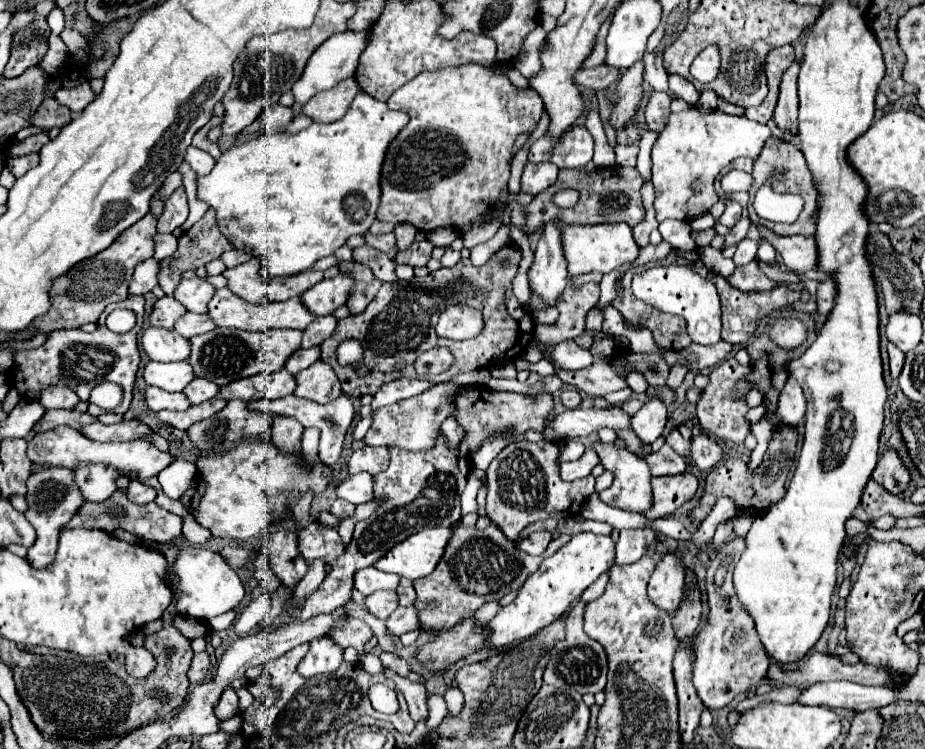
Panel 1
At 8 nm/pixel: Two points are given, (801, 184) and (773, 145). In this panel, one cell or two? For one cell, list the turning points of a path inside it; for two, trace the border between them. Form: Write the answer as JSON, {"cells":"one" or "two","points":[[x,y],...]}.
{"cells":"one","points":[[795,170],[779,158]]}

